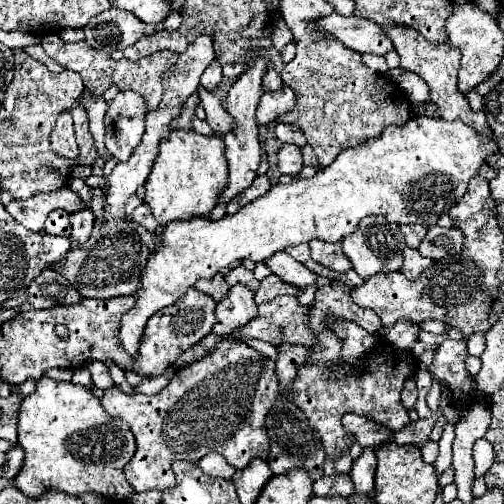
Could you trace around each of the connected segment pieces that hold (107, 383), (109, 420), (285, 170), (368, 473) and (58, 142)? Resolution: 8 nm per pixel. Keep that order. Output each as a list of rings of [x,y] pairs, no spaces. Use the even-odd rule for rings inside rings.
[[[99,360],[89,362],[89,364],[87,364],[87,370],[91,372],[93,382],[95,382],[95,386],[97,386],[97,388],[107,390],[107,388],[113,388],[113,386],[115,386],[115,384],[113,384],[113,380],[111,380],[109,368],[107,368],[103,362],[99,362]]]
[[[53,378],[37,380],[37,390],[25,396],[19,408],[17,430],[19,446],[25,450],[25,464],[13,480],[13,486],[19,488],[25,496],[41,498],[41,494],[53,488],[65,494],[95,492],[115,502],[129,502],[129,498],[133,496],[133,490],[125,480],[123,468],[135,454],[135,436],[121,418],[113,418],[103,410],[101,400],[89,388],[71,382],[59,382]]]
[[[283,144],[277,158],[279,158],[279,170],[281,170],[281,174],[297,176],[301,172],[301,168],[303,168],[301,150],[295,144]]]
[[[365,448],[361,458],[353,462],[353,470],[351,470],[351,480],[353,480],[353,486],[355,486],[355,492],[357,494],[363,494],[363,496],[371,496],[373,490],[375,490],[375,484],[373,484],[373,478],[375,478],[375,454],[373,454],[373,448]]]
[[[63,112],[57,118],[55,130],[51,134],[51,146],[55,148],[55,154],[63,156],[63,158],[77,158],[77,144],[75,144],[75,134],[73,134],[73,122],[71,122],[71,114]]]

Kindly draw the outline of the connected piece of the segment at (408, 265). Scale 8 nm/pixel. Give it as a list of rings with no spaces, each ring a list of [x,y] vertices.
[[[405,248],[405,250],[403,250],[403,258],[405,258],[405,262],[403,262],[401,272],[405,274],[407,280],[419,278],[419,274],[431,266],[431,260],[429,260],[429,258],[423,258],[423,256],[421,256],[417,250],[413,250],[413,248]]]

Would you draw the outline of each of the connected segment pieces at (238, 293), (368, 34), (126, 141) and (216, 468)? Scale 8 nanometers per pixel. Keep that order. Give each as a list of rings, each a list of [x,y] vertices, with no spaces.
[[[233,286],[227,298],[217,304],[215,316],[217,322],[211,332],[215,336],[231,336],[235,330],[247,326],[251,318],[257,316],[255,292],[247,290],[245,286]]]
[[[331,14],[319,22],[315,22],[319,34],[327,34],[347,48],[353,48],[361,54],[379,54],[385,56],[393,50],[391,38],[383,32],[383,28],[371,20],[363,20],[357,16],[341,16]]]
[[[119,92],[105,114],[105,146],[119,162],[131,156],[145,132],[147,102],[139,92]]]
[[[207,454],[207,456],[203,456],[197,464],[199,464],[199,468],[201,468],[207,476],[231,480],[233,474],[235,474],[235,468],[229,466],[229,464],[225,462],[225,458],[219,456],[219,454]]]

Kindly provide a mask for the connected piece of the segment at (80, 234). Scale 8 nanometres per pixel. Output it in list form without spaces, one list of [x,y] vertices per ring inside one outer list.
[[[81,210],[77,214],[71,214],[69,216],[71,222],[73,222],[73,232],[71,232],[71,238],[75,242],[87,242],[87,238],[91,236],[91,230],[93,230],[93,212],[91,210]]]

